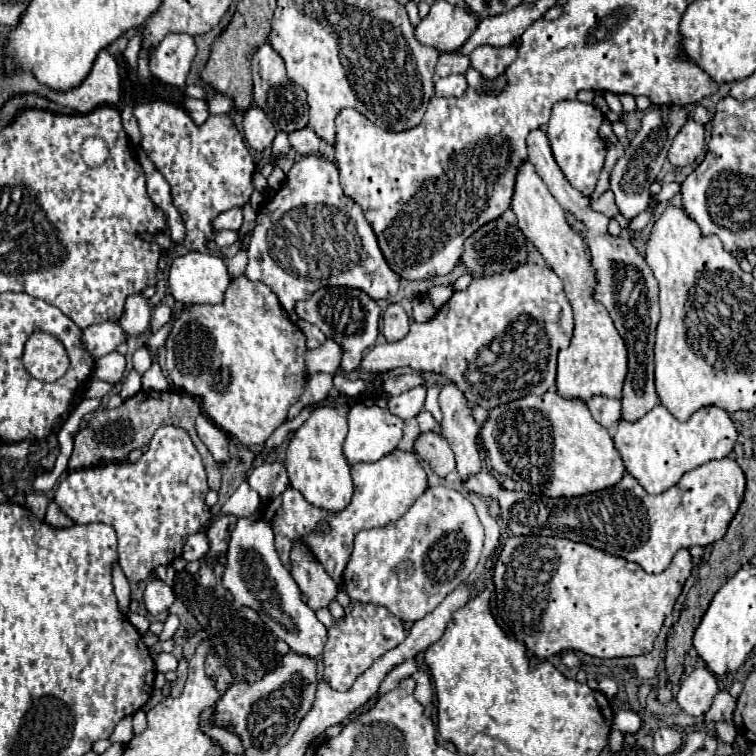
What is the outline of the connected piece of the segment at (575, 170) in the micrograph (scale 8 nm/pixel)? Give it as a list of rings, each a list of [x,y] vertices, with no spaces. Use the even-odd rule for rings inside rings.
[[[561,101],[553,107],[551,119],[547,123],[547,137],[551,143],[551,151],[555,155],[557,165],[561,167],[567,181],[579,189],[583,195],[591,195],[599,173],[605,163],[607,145],[599,137],[599,127],[603,125],[603,113],[593,105],[581,101]]]

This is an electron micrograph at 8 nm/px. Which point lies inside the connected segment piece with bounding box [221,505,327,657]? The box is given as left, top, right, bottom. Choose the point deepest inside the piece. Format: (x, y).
(254, 575)

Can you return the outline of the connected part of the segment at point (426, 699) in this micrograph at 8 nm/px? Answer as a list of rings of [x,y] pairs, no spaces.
[[[417,671],[413,675],[413,679],[417,681],[417,689],[415,689],[415,699],[421,705],[429,705],[433,701],[433,687],[431,687],[431,677],[425,671]]]

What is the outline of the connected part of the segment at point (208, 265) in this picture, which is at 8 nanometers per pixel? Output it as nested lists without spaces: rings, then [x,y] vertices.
[[[189,251],[181,257],[175,257],[169,267],[169,291],[183,305],[195,303],[219,303],[223,301],[223,293],[229,287],[231,279],[227,275],[225,261],[213,255],[205,255],[199,251]]]

